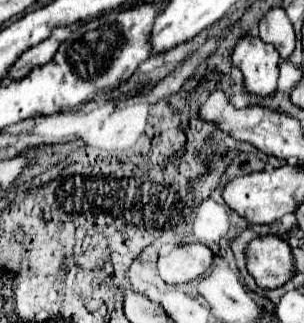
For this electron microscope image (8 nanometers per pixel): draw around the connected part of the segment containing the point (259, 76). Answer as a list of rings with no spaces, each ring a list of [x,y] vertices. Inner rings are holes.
[[[245,35],[233,51],[233,65],[243,73],[243,85],[247,93],[271,97],[277,91],[277,69],[279,57],[273,47],[263,43],[259,37]]]

